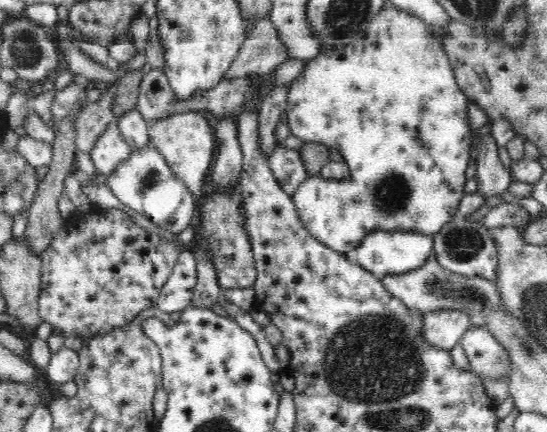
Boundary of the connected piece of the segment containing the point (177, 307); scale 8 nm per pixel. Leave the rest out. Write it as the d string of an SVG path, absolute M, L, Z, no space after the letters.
M183 249L174 265L173 275L162 285L157 301L158 309L166 314L182 311L192 304L197 267L192 250Z

